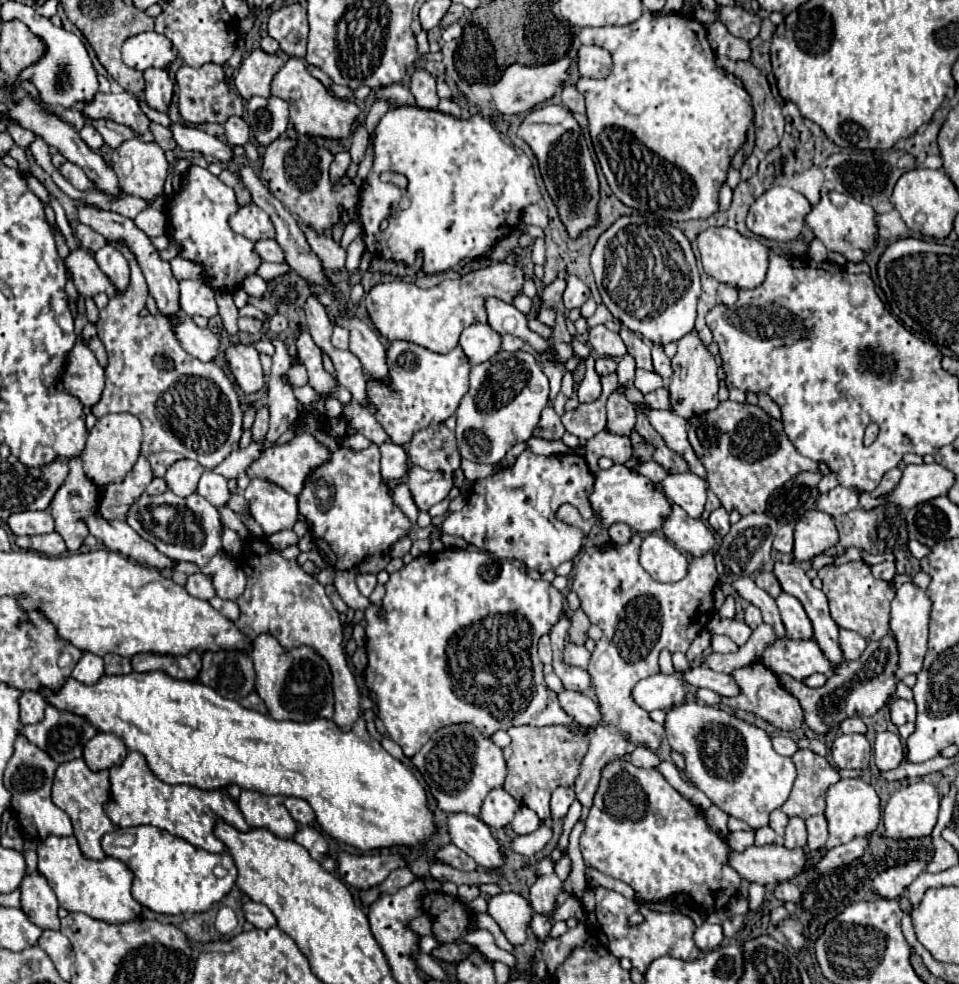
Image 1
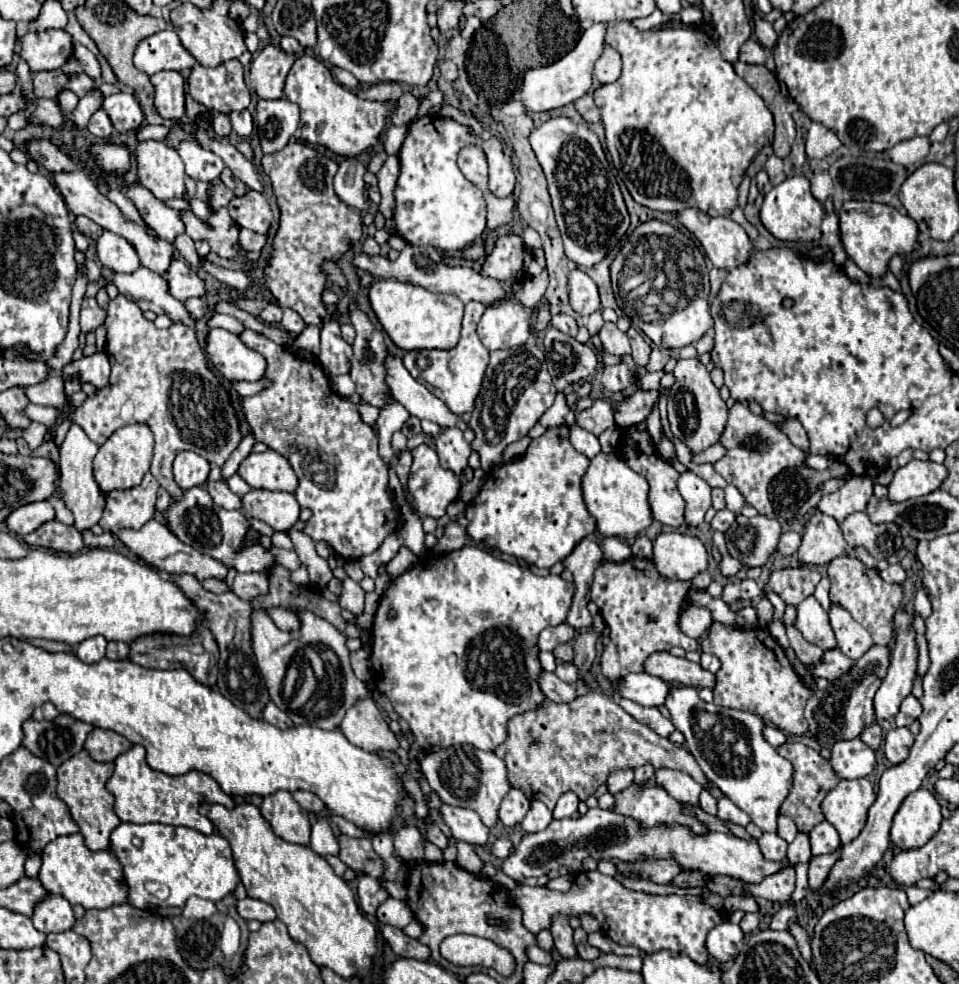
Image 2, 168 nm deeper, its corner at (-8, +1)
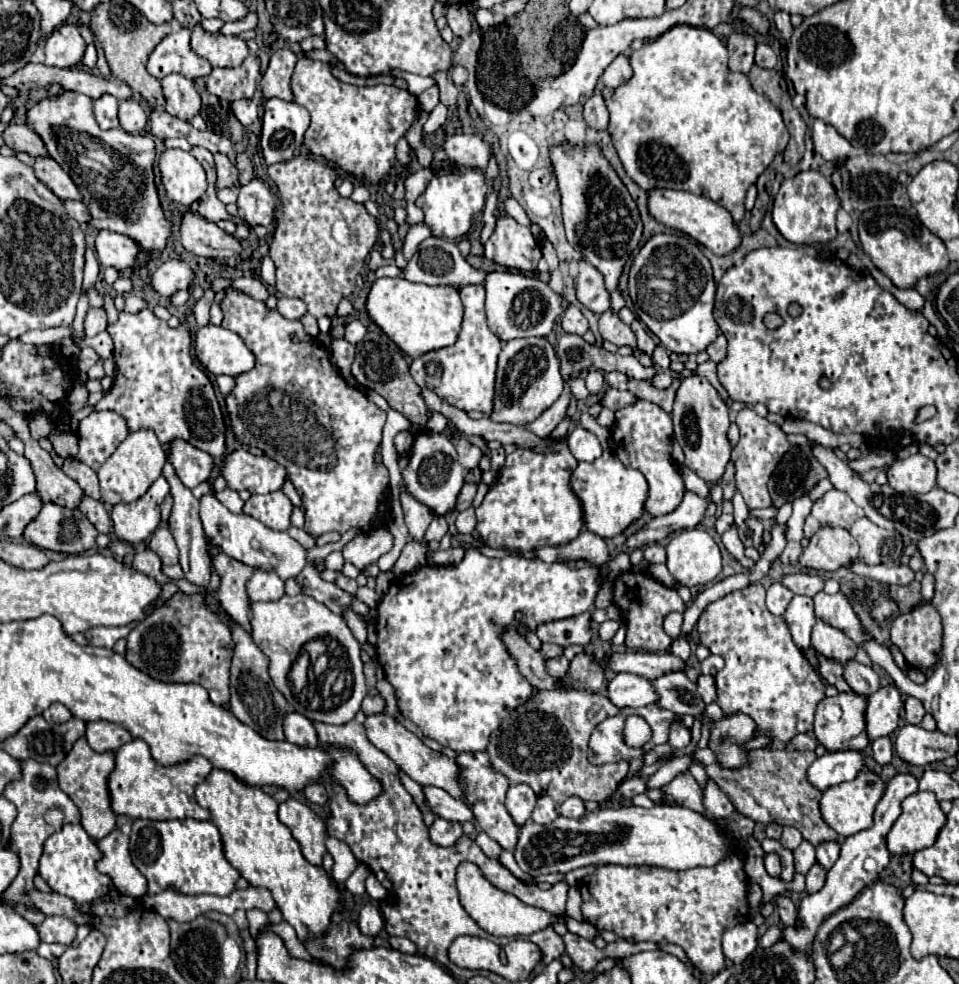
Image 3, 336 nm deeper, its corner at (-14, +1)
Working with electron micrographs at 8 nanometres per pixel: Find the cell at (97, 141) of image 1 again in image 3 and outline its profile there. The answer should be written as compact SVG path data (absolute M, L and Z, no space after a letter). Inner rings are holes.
M102 94L98 100L94 100L94 116L102 130L118 128L118 98Z

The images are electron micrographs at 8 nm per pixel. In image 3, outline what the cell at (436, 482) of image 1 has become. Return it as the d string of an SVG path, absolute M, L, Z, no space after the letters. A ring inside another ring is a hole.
M416 432L414 442L408 454L408 466L402 470L402 482L406 492L428 506L434 514L444 516L450 512L456 504L456 498L462 490L466 468L458 462L458 452L454 444L446 438L446 434L428 434L428 432Z

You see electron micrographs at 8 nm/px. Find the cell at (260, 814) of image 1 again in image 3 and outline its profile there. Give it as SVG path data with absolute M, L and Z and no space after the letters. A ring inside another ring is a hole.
M288 798L280 804L278 816L280 822L286 824L292 830L292 836L300 842L304 858L314 866L320 866L326 854L326 826L322 818L316 812L312 812L308 804L298 802L294 798Z

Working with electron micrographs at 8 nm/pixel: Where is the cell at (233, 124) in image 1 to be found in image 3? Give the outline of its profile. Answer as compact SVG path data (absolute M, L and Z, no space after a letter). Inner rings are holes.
M234 100L232 102L232 112L234 116L242 122L242 126L250 126L256 118L258 118L258 108L256 108L256 102L254 100Z

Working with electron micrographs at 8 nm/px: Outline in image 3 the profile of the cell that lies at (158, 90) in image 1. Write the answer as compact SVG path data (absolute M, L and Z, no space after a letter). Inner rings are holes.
M168 74L162 78L162 88L166 96L166 110L184 120L192 120L200 112L200 94L194 88L194 82L180 76Z

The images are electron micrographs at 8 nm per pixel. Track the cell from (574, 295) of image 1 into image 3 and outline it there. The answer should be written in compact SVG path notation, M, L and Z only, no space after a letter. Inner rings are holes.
M584 258L580 260L580 274L576 278L576 296L588 310L596 314L610 308L610 294L604 286L604 276Z

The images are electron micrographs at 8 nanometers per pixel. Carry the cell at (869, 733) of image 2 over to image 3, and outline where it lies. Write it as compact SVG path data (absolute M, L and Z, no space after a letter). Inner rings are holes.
M886 736L878 738L870 746L872 746L872 756L878 764L890 764L890 760L892 760L892 742L890 742L890 738L886 738Z

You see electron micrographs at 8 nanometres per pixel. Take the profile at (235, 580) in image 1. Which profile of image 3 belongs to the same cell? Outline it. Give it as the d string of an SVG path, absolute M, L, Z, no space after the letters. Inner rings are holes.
M256 570L246 586L252 602L276 602L284 596L284 580L268 570Z

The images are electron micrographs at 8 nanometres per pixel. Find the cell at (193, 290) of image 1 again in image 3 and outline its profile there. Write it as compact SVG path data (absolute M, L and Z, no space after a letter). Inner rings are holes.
M166 260L152 274L152 288L160 296L172 296L176 290L190 288L194 272L182 260Z

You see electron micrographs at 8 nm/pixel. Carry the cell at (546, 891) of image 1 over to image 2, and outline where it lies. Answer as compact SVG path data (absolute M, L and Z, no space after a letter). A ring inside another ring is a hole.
M554 914L550 932L554 936L554 948L558 950L558 954L564 956L564 958L574 958L576 946L574 946L574 940L572 940L572 928L568 924L568 918L562 916L562 914Z

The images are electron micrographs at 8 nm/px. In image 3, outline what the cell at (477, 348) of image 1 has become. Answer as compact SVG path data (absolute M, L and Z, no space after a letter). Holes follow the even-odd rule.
M488 272L486 280L484 280L484 288L486 288L486 316L488 316L488 328L502 340L514 340L514 338L528 338L528 336L550 336L558 316L563 314L562 297L553 292L546 282L526 276L522 272ZM526 290L538 290L544 301L546 302L546 310L536 318L536 314L520 314L516 320L510 318L510 310L512 310L512 302L516 298L516 294L526 292Z

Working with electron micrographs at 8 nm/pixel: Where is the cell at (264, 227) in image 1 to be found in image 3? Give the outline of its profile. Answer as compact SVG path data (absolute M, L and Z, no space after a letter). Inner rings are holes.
M250 180L246 186L240 186L238 216L244 218L252 228L258 224L268 226L272 222L272 218L274 218L274 196L270 192L270 186L264 180Z

